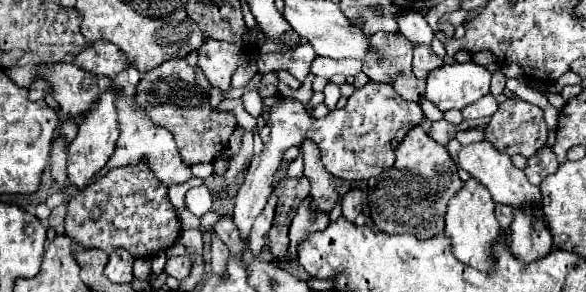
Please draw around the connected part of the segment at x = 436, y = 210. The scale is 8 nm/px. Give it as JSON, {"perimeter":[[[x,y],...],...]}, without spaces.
{"perimeter":[[[420,126],[412,128],[396,148],[396,162],[378,178],[368,180],[370,218],[380,232],[412,234],[418,240],[444,234],[444,214],[448,200],[462,188],[458,166],[448,150],[434,142]]]}

